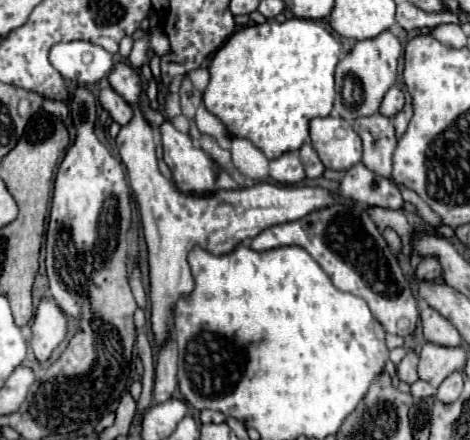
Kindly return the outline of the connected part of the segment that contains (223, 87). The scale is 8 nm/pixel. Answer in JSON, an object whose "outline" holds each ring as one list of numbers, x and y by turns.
{"outline":[[289,18,285,22,267,20,263,24,247,24,237,30,209,64,211,82,203,92,205,108,221,118,233,134,249,138,263,154,273,160,287,152,297,152,309,138,311,118,325,118,335,102,335,66,339,62,341,44,317,22,305,18]]}

